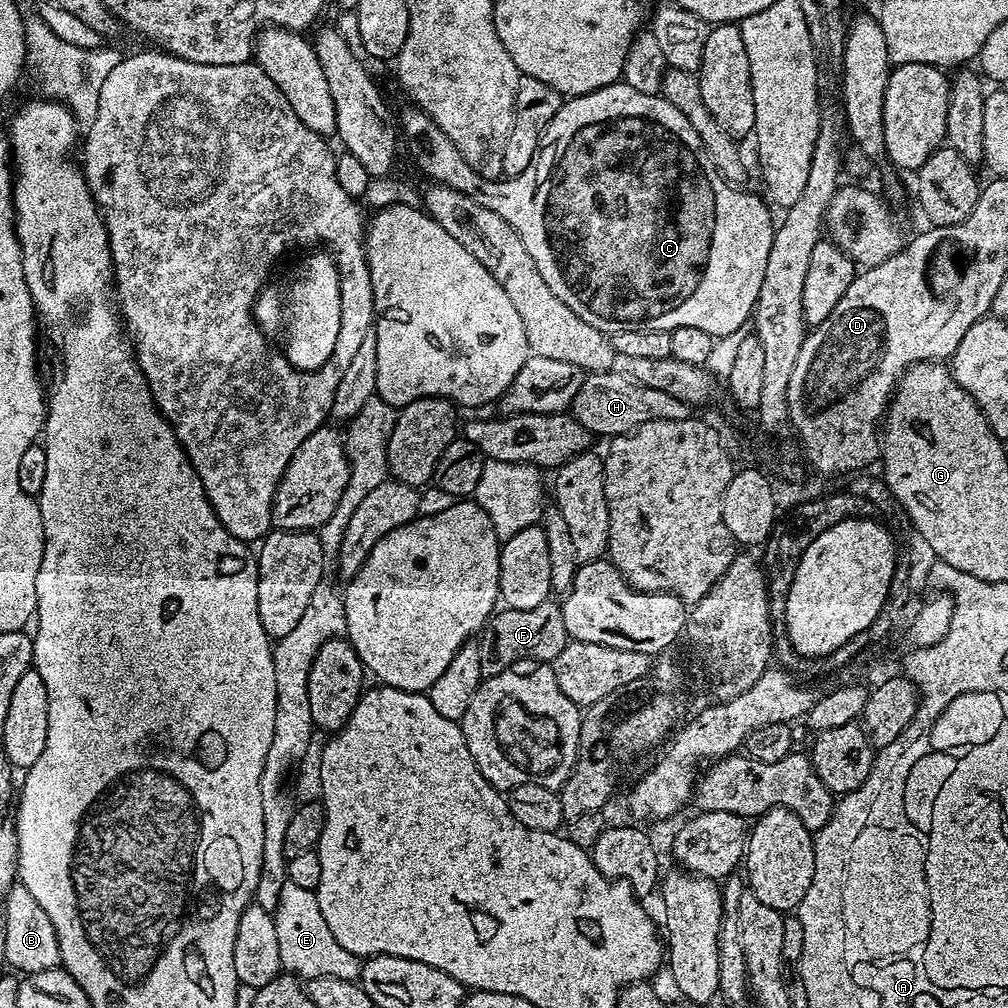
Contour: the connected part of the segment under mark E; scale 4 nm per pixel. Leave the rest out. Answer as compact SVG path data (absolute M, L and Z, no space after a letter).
M284 884L274 915L278 930L280 967L285 973L305 981L310 978L344 978L359 981L361 961L342 946L338 946L338 938L330 934L330 926L326 926L326 918L322 918L322 910L318 906L315 892L302 890L302 886Z

